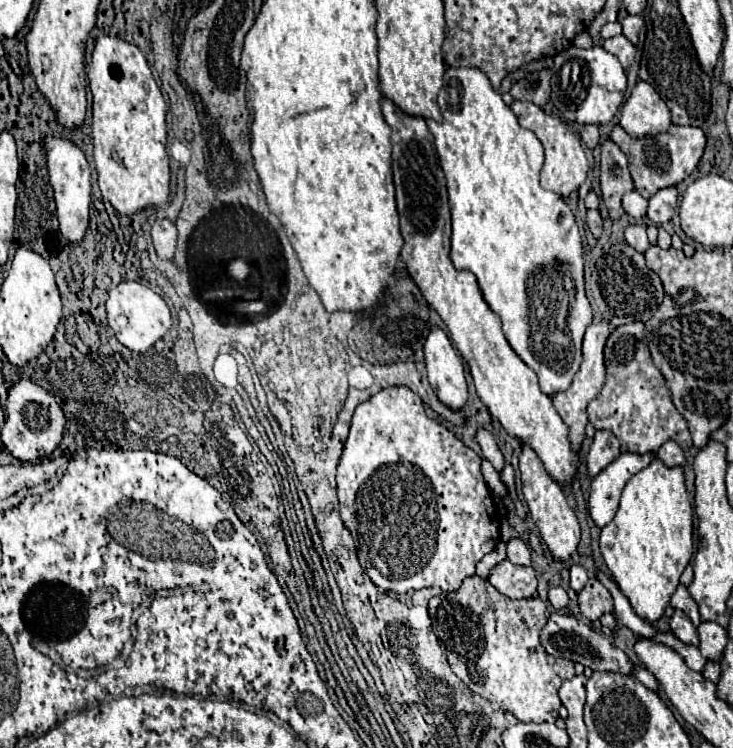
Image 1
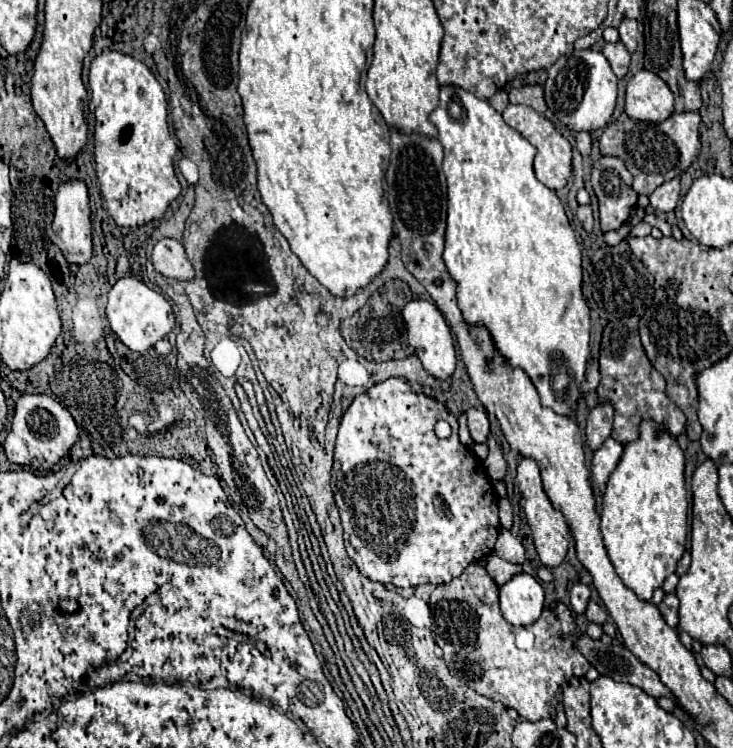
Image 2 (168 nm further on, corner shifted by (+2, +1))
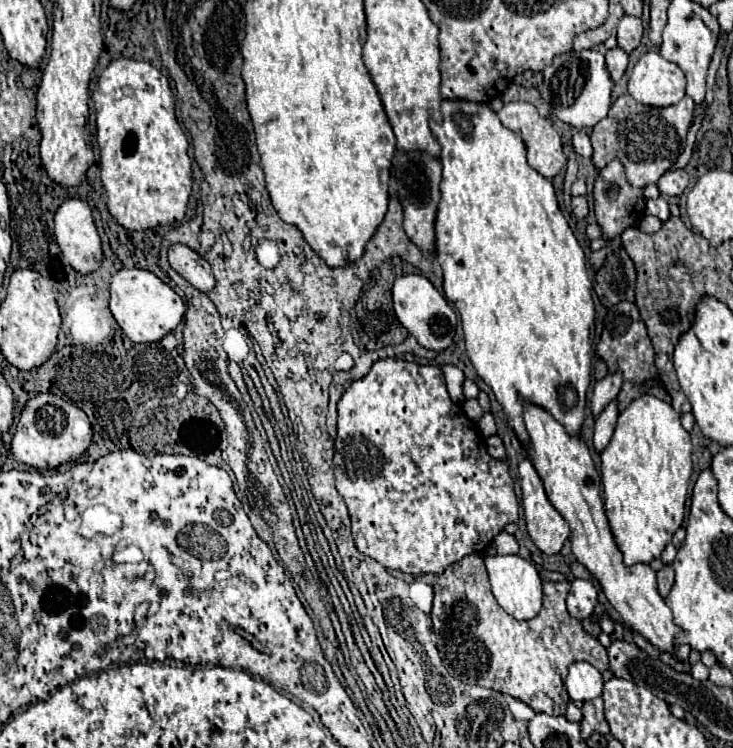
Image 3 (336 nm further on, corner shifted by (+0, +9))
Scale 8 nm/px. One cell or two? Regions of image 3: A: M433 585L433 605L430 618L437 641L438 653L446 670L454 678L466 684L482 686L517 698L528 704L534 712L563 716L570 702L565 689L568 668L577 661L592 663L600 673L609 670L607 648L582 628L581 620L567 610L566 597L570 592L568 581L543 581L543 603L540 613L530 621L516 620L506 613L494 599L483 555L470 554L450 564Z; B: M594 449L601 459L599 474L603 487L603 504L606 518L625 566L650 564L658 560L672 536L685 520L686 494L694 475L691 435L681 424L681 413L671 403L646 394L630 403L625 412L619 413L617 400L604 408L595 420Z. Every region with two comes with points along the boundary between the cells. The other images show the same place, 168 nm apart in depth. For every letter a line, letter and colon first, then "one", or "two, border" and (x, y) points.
A: one
B: two, border (619, 413), (611, 439), (601, 454)

